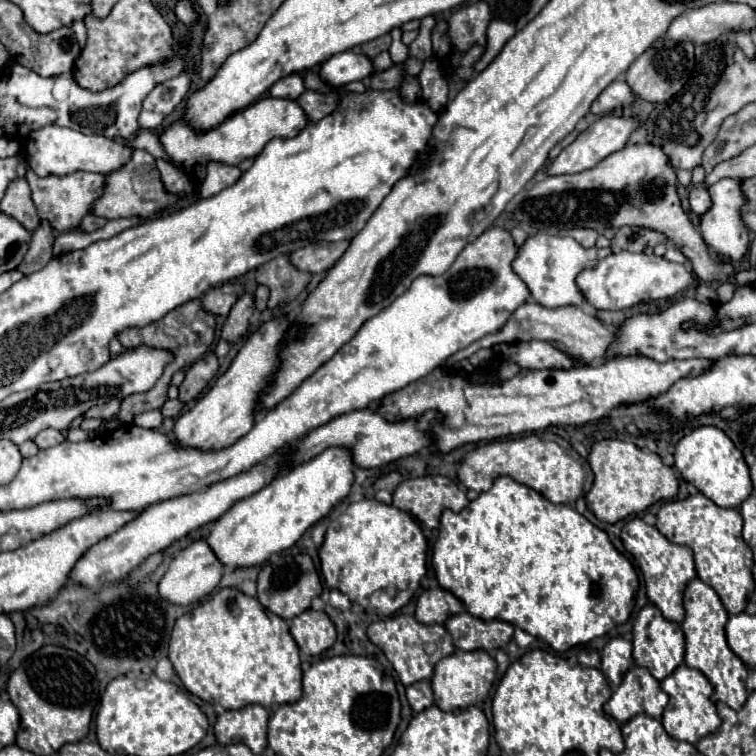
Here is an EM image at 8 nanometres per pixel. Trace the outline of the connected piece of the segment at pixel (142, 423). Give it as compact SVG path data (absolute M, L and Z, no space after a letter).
M155 409L155 411L147 411L147 413L137 415L133 423L139 425L139 427L145 427L145 429L155 429L155 427L161 427L161 423L163 423L163 413L157 411L157 409Z

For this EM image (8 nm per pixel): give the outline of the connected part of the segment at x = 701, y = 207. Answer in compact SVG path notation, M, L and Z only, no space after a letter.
M691 187L689 189L689 207L697 215L703 215L711 207L711 197L705 187Z

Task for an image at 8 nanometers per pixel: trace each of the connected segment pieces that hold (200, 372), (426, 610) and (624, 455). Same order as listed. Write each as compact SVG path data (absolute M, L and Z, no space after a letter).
M209 351L207 357L199 359L187 371L185 381L179 387L179 399L183 403L191 403L193 399L197 399L203 393L203 389L209 385L209 381L215 377L217 369L219 369L219 359L217 359L217 355L213 351Z
M445 589L435 591L423 591L417 599L417 611L415 617L423 625L433 623L445 623L447 617L463 613L463 603Z
M605 439L593 445L589 465L595 473L591 491L585 495L589 511L603 523L617 523L633 513L645 511L661 499L673 499L679 491L679 479L657 453L645 453L633 443L619 439Z

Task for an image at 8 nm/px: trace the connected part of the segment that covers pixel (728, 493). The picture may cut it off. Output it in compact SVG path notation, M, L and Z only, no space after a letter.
M697 427L689 435L685 435L675 447L675 467L687 483L693 483L705 497L709 497L719 507L737 509L753 491L749 467L741 451L717 427Z

